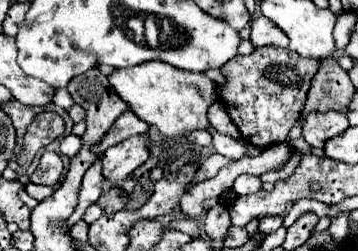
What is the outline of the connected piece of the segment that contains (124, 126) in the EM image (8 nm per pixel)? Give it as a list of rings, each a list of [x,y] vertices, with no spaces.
[[[126,111],[126,113],[122,113],[122,115],[114,121],[112,129],[106,133],[106,137],[102,139],[102,143],[96,145],[96,153],[102,155],[106,147],[116,145],[116,143],[120,143],[120,141],[124,141],[124,139],[128,139],[128,137],[132,137],[132,135],[148,133],[148,129],[150,129],[150,125],[148,125],[146,121],[138,119],[132,111]]]

